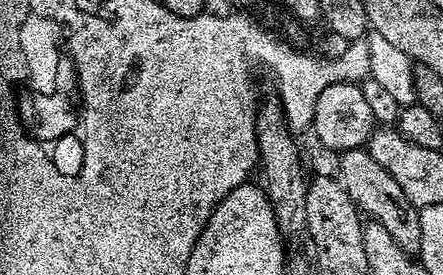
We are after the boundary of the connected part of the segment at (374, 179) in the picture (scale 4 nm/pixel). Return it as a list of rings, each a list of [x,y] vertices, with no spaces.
[[[367,149],[345,150],[340,155],[340,174],[339,181],[343,182],[344,190],[350,196],[350,200],[356,209],[368,214],[373,223],[386,228],[387,232],[394,238],[396,244],[411,256],[419,255],[420,245],[422,244],[422,226],[419,223],[420,211],[417,207],[406,200],[402,188],[398,188],[398,182],[394,176],[390,176],[382,168],[382,164],[374,160]]]

